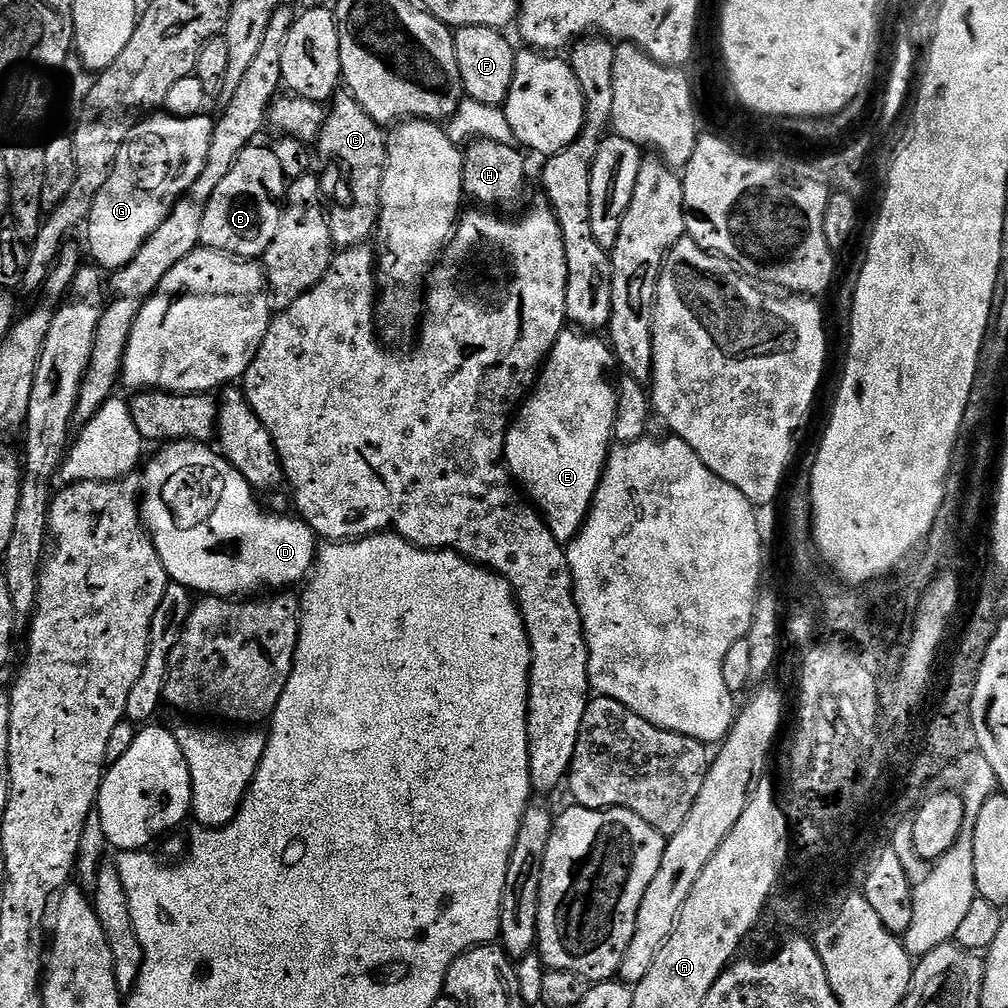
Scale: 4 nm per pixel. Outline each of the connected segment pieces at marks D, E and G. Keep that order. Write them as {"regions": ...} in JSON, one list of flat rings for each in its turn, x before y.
{"regions":[[[177,440,165,443,161,447,164,449,149,462,148,469,142,472,142,519,144,527,148,529,148,534,152,537,154,546,158,550,158,558,162,558,162,566,166,566,166,574,169,581,186,586,189,592,193,594,203,594,205,597,218,596,221,598,244,598,249,594,259,593,256,592,259,588,272,587,268,589,288,590,291,589,288,588,291,584,298,583,297,585,299,585,301,582,307,581,315,565,318,551,318,537,313,532,312,527,309,524,305,524,303,520,293,518,288,514,269,514,267,511,264,513,256,505,257,493,246,482,246,478,242,478,242,474,238,474,238,470,234,470,227,460,220,455,219,451,212,449,211,452,208,447,207,443,194,440]],[[565,330,560,333,532,391,509,424,504,443,504,462,511,479,544,517,550,534,554,534,561,546,571,544,575,536,580,535,584,520,592,508,592,499,600,485,608,453,614,444,612,431,618,410,618,384,615,379,612,381,612,375,618,372,618,365,609,341,599,340,600,338,599,335,583,330]],[[153,114,137,124,136,129,128,136,128,141,122,146,118,158,112,167,106,186,94,198,94,206,88,215,86,233,88,232,88,248,101,269,114,273,124,268,136,257,138,250,162,226,162,222,172,213,177,200,198,182,198,174,206,166,206,158,210,154,210,138,212,137,213,117,199,114,183,118,171,114]]]}

